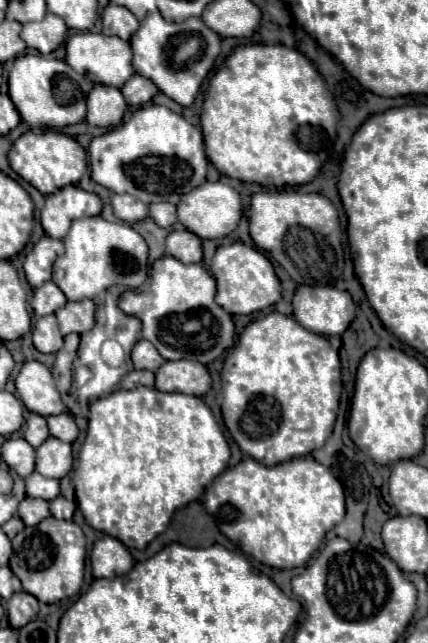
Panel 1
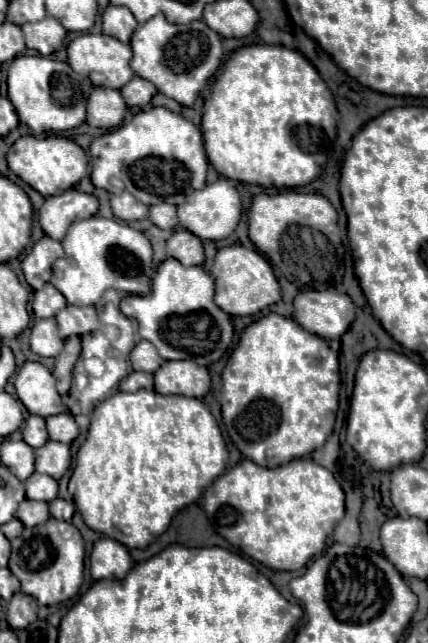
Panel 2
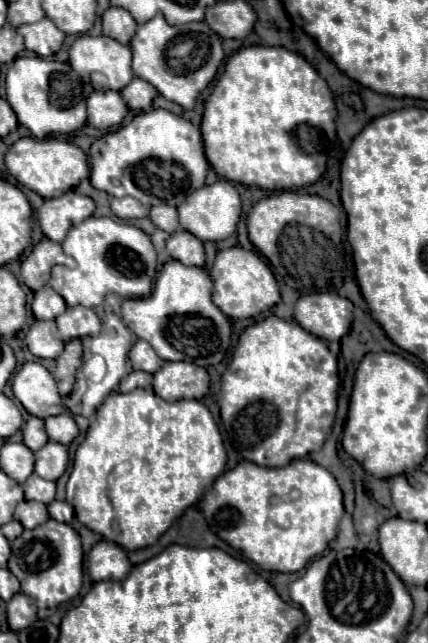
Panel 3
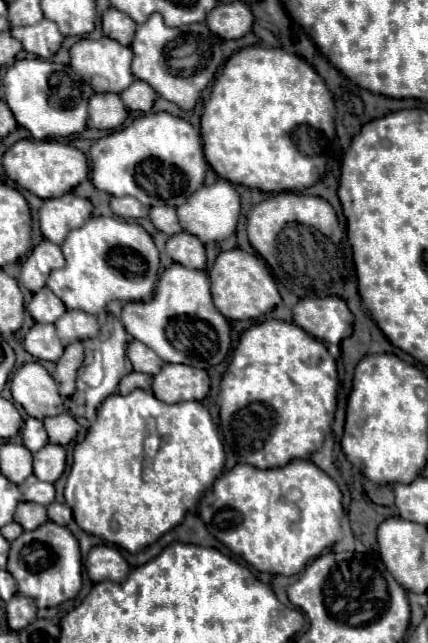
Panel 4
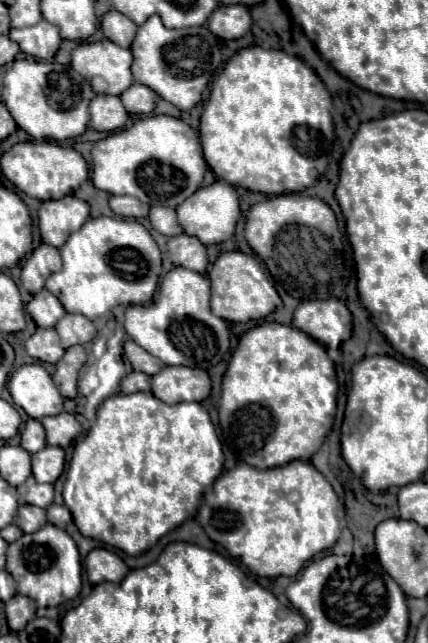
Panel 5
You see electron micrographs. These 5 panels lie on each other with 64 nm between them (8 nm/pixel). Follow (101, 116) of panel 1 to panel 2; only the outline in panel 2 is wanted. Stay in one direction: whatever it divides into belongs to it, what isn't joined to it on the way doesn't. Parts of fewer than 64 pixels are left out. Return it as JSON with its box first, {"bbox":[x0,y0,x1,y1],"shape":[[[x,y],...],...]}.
{"bbox":[88,88,126,128],"shape":[[[94,88],[88,98],[88,124],[94,128],[116,128],[126,114],[120,90]]]}

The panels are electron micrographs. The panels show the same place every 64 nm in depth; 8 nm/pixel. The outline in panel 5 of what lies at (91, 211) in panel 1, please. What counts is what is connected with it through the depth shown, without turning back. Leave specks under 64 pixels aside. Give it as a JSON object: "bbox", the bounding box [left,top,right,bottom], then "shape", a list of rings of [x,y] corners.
{"bbox":[38,196,90,248],"shape":[[[64,196],[62,200],[42,202],[38,218],[42,242],[60,248],[90,218],[90,206],[74,196]]]}

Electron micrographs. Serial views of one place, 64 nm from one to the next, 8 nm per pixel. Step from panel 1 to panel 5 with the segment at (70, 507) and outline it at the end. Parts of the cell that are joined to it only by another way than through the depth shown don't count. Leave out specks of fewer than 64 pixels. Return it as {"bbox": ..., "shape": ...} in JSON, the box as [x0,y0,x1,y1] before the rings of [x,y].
{"bbox":[48,504,72,528],"shape":[[[52,504],[48,508],[48,522],[50,524],[56,524],[58,528],[66,528],[66,524],[72,520],[72,514],[68,512],[66,506],[58,506],[58,504]]]}

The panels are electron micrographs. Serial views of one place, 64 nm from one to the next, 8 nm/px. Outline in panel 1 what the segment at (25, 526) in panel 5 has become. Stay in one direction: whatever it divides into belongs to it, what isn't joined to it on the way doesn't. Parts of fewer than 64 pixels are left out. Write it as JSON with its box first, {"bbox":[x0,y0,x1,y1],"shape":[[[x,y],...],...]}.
{"bbox":[18,496,50,526],"shape":[[[26,496],[18,506],[18,518],[22,518],[22,522],[26,526],[40,524],[40,520],[44,520],[48,516],[50,516],[50,510],[48,510],[46,500],[36,500],[36,498]]]}

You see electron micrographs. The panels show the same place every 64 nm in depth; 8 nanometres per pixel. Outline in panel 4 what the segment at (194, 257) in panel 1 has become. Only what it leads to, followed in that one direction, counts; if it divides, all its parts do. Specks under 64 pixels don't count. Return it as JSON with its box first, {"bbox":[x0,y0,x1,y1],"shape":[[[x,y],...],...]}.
{"bbox":[166,232,206,270],"shape":[[[180,232],[176,236],[170,236],[166,242],[166,252],[170,258],[190,270],[204,270],[206,268],[206,250],[196,236],[188,232]]]}

